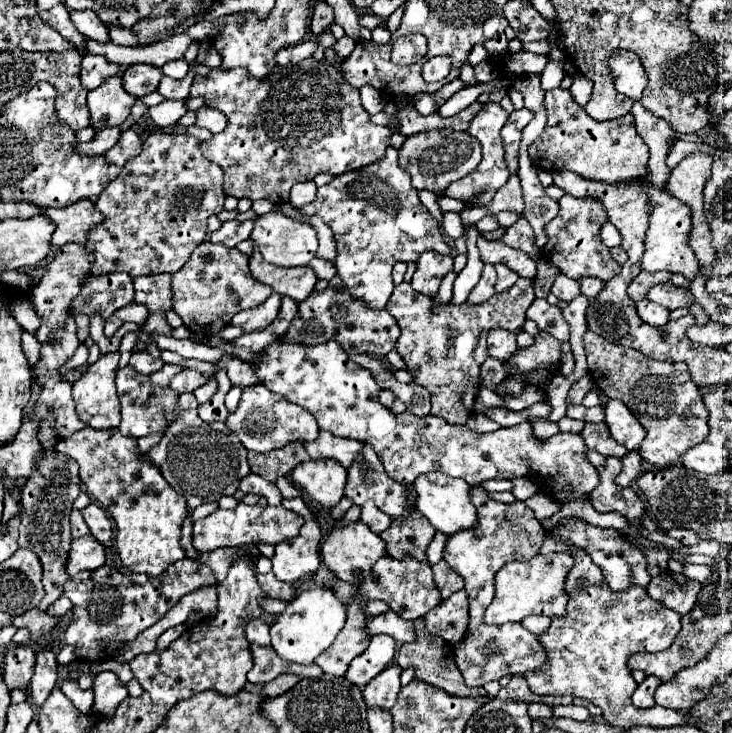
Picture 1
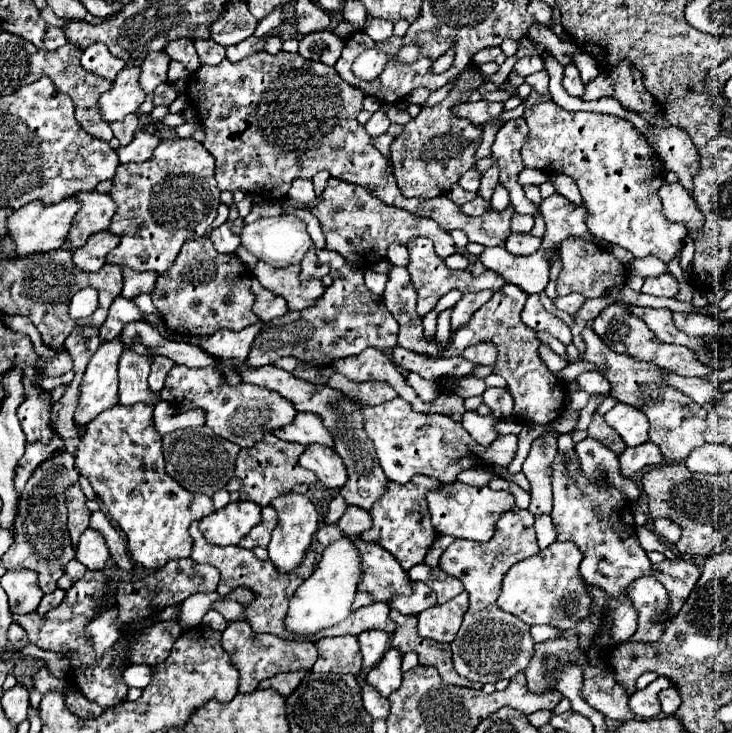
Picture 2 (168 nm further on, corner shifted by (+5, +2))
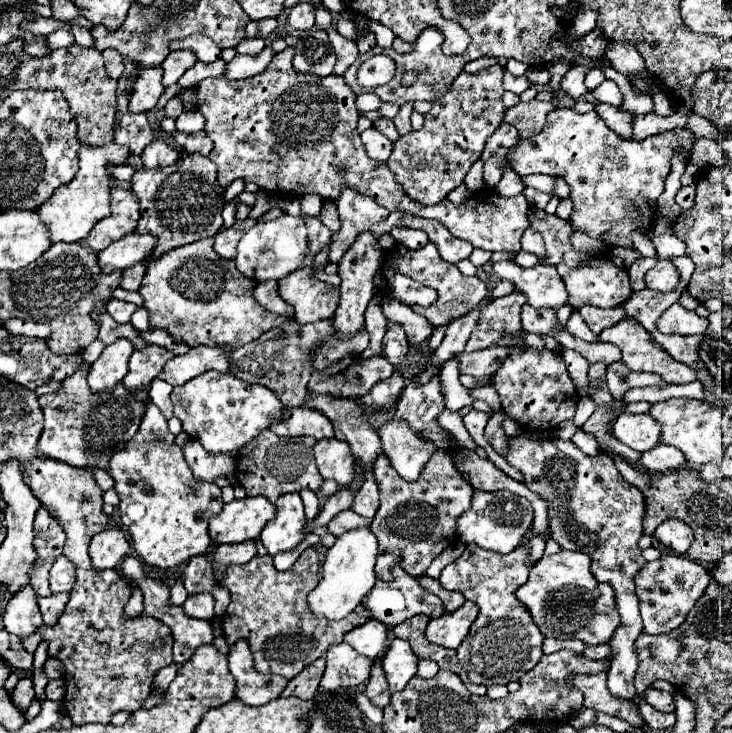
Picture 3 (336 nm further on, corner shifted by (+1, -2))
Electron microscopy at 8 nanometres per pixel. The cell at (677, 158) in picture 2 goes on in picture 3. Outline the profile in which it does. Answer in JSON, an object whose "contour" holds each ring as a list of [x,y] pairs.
{"contour":[[[598,104],[596,112],[602,116],[602,120],[612,128],[620,138],[632,138],[632,130],[628,130],[628,124],[632,124],[634,114],[610,104]]]}

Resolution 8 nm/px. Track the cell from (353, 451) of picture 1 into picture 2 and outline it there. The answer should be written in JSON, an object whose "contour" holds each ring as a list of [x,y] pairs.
{"contour":[[[298,412],[298,416],[294,416],[294,424],[280,428],[278,432],[274,432],[278,438],[288,440],[288,442],[298,442],[302,446],[308,444],[322,444],[322,446],[334,446],[330,432],[324,428],[322,420],[318,414],[306,414],[306,412]]]}

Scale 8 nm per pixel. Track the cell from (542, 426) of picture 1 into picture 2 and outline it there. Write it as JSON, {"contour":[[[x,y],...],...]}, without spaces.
{"contour":[[[546,434],[532,442],[532,450],[524,462],[522,472],[530,480],[530,512],[538,518],[542,514],[552,512],[552,482],[550,482],[550,466],[556,458],[556,438],[558,434]]]}

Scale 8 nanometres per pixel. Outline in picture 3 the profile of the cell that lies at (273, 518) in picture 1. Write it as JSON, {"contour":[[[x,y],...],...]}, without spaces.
{"contour":[[[262,496],[232,500],[210,520],[208,532],[214,544],[238,544],[258,538],[258,532],[272,516],[274,504]]]}

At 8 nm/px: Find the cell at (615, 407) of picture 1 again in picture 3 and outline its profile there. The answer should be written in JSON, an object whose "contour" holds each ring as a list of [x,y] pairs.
{"contour":[[[622,412],[614,422],[614,436],[632,450],[646,452],[658,444],[660,424],[650,414]]]}

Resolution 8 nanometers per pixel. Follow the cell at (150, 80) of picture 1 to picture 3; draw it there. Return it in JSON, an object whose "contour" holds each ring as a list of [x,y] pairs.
{"contour":[[[190,50],[170,52],[170,54],[166,56],[166,60],[162,62],[162,70],[164,70],[162,84],[164,84],[164,86],[176,84],[178,78],[180,78],[190,66],[194,66],[194,62],[196,62],[196,56],[194,56],[194,52],[190,52]]]}

